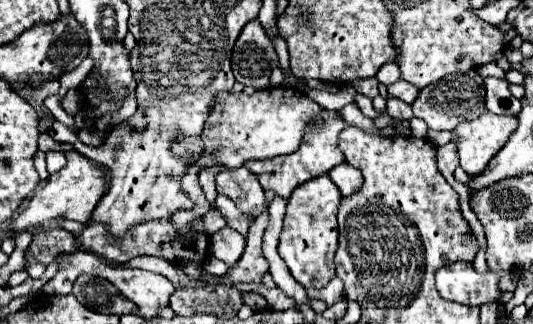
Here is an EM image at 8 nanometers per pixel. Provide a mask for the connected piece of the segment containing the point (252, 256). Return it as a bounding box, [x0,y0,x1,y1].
[227,210,269,282]

